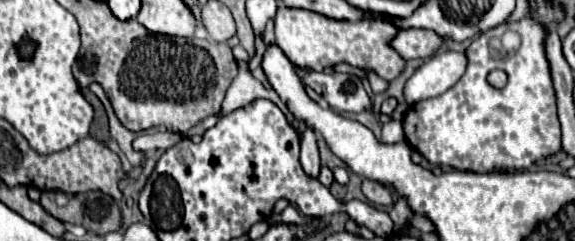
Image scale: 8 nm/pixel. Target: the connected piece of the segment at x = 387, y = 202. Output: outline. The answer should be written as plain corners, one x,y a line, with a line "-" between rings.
363,179
363,187
361,187
363,195
367,197
369,203
373,205
381,205
381,207
391,207
391,191
387,191
387,187
379,187
379,183
371,183
369,179

